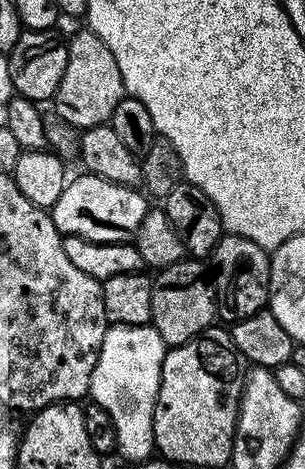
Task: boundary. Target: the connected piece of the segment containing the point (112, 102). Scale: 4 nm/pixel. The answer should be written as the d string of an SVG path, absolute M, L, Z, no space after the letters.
M77 33L68 38L67 44L67 71L63 71L63 83L59 83L59 91L51 102L52 108L59 119L65 119L79 131L104 125L127 96L123 75L119 75L119 63L115 63L115 55L107 51L107 43L94 33Z

